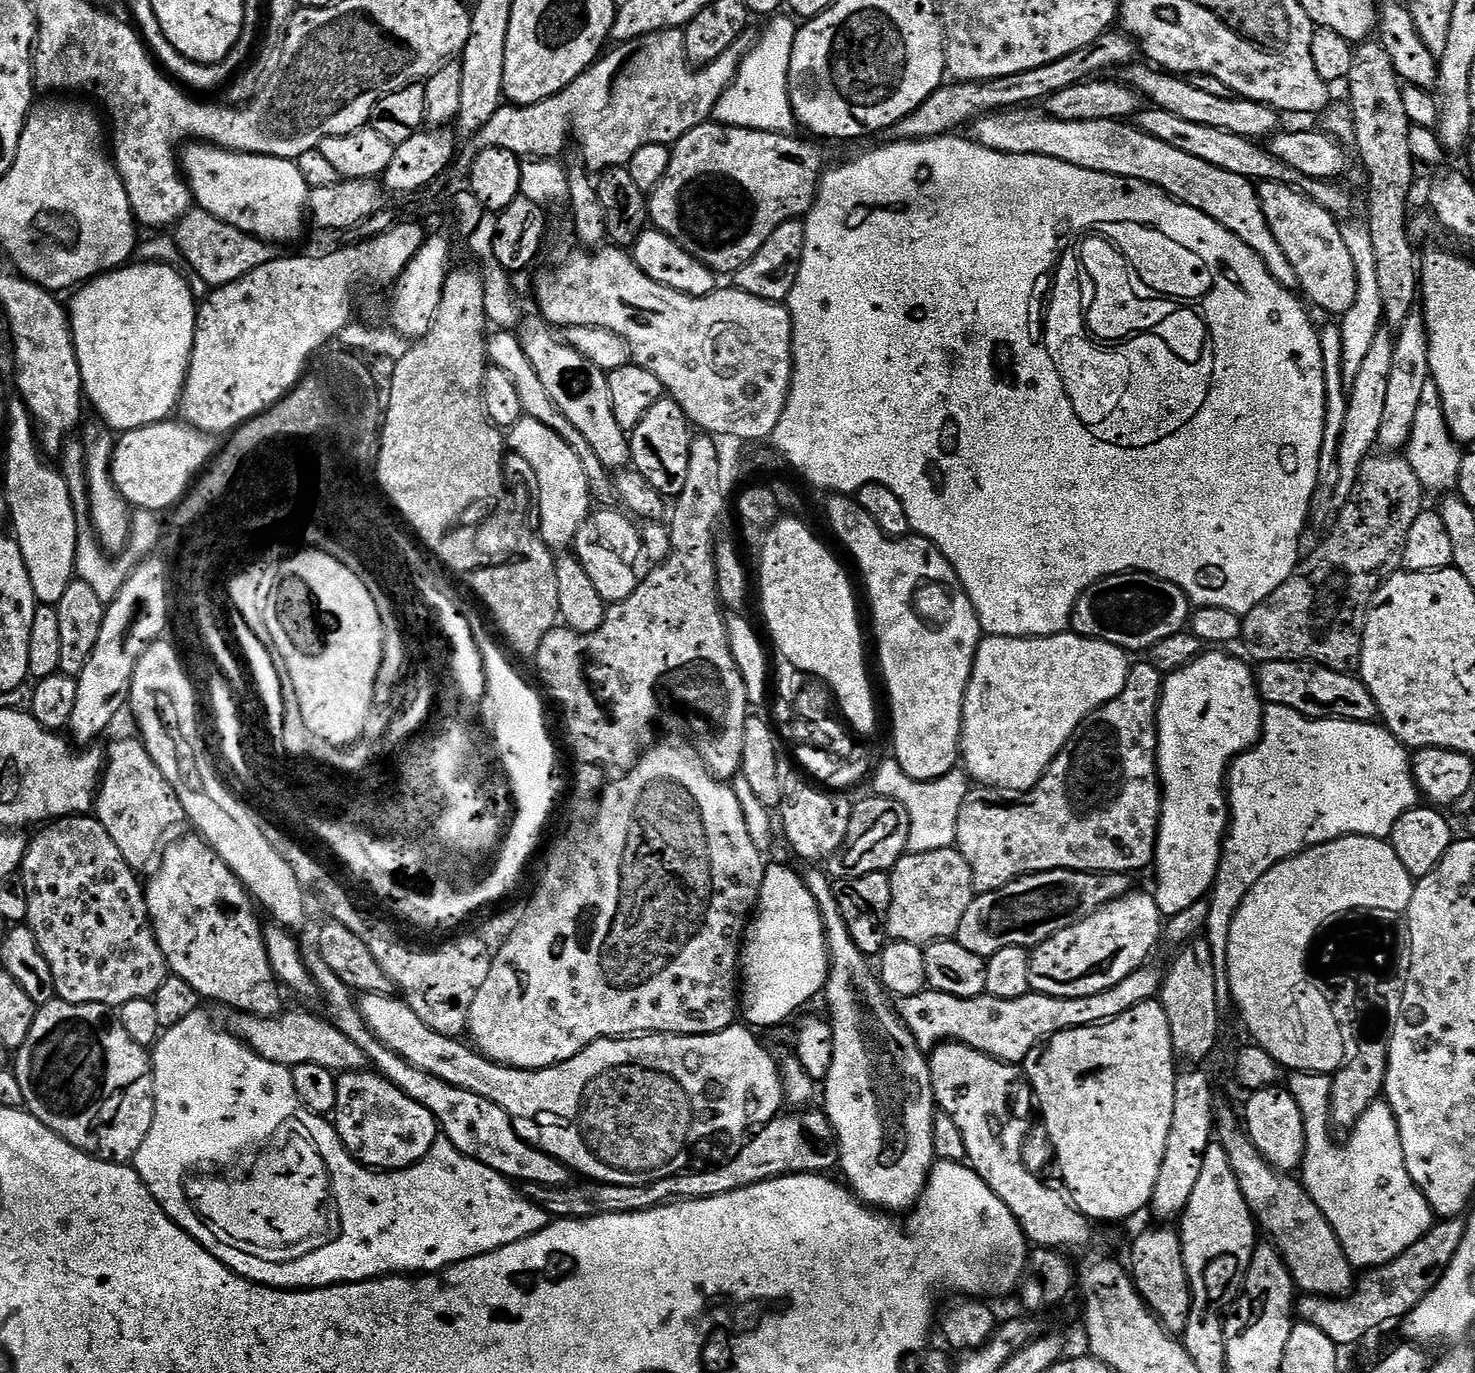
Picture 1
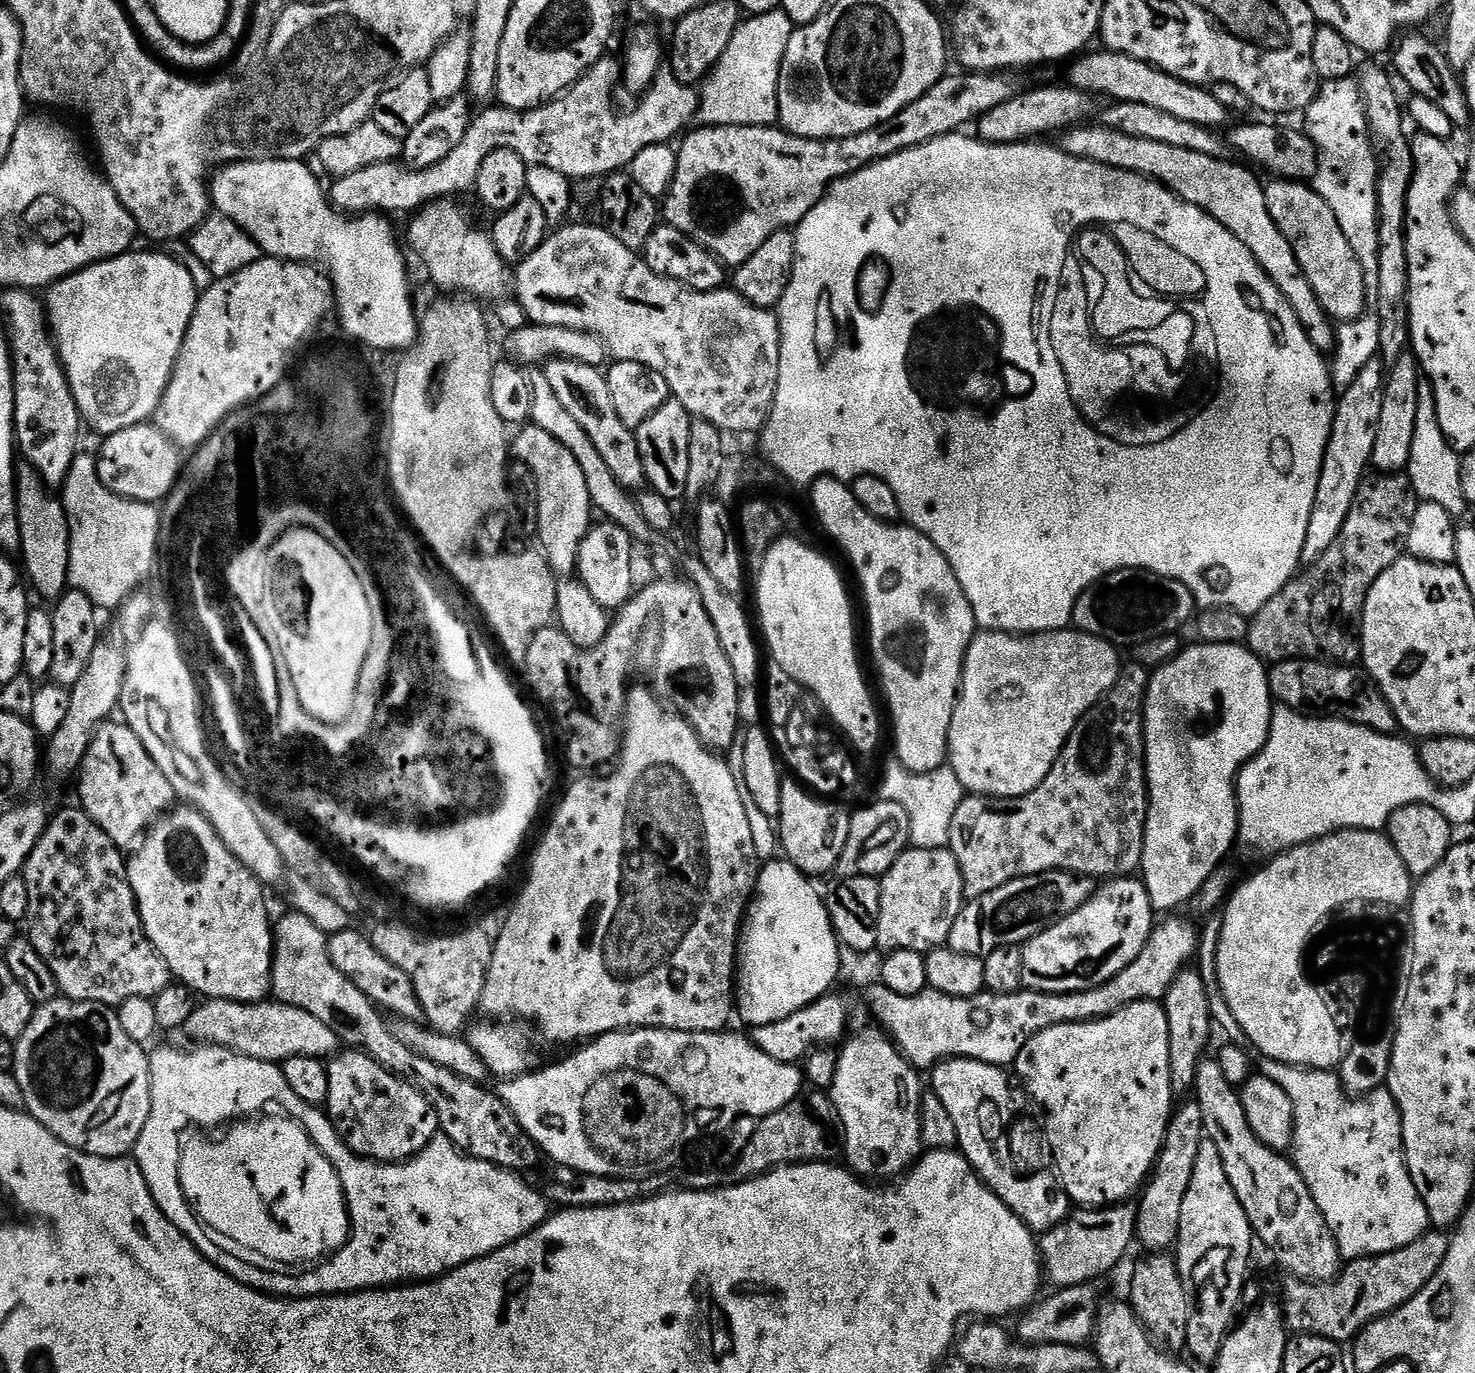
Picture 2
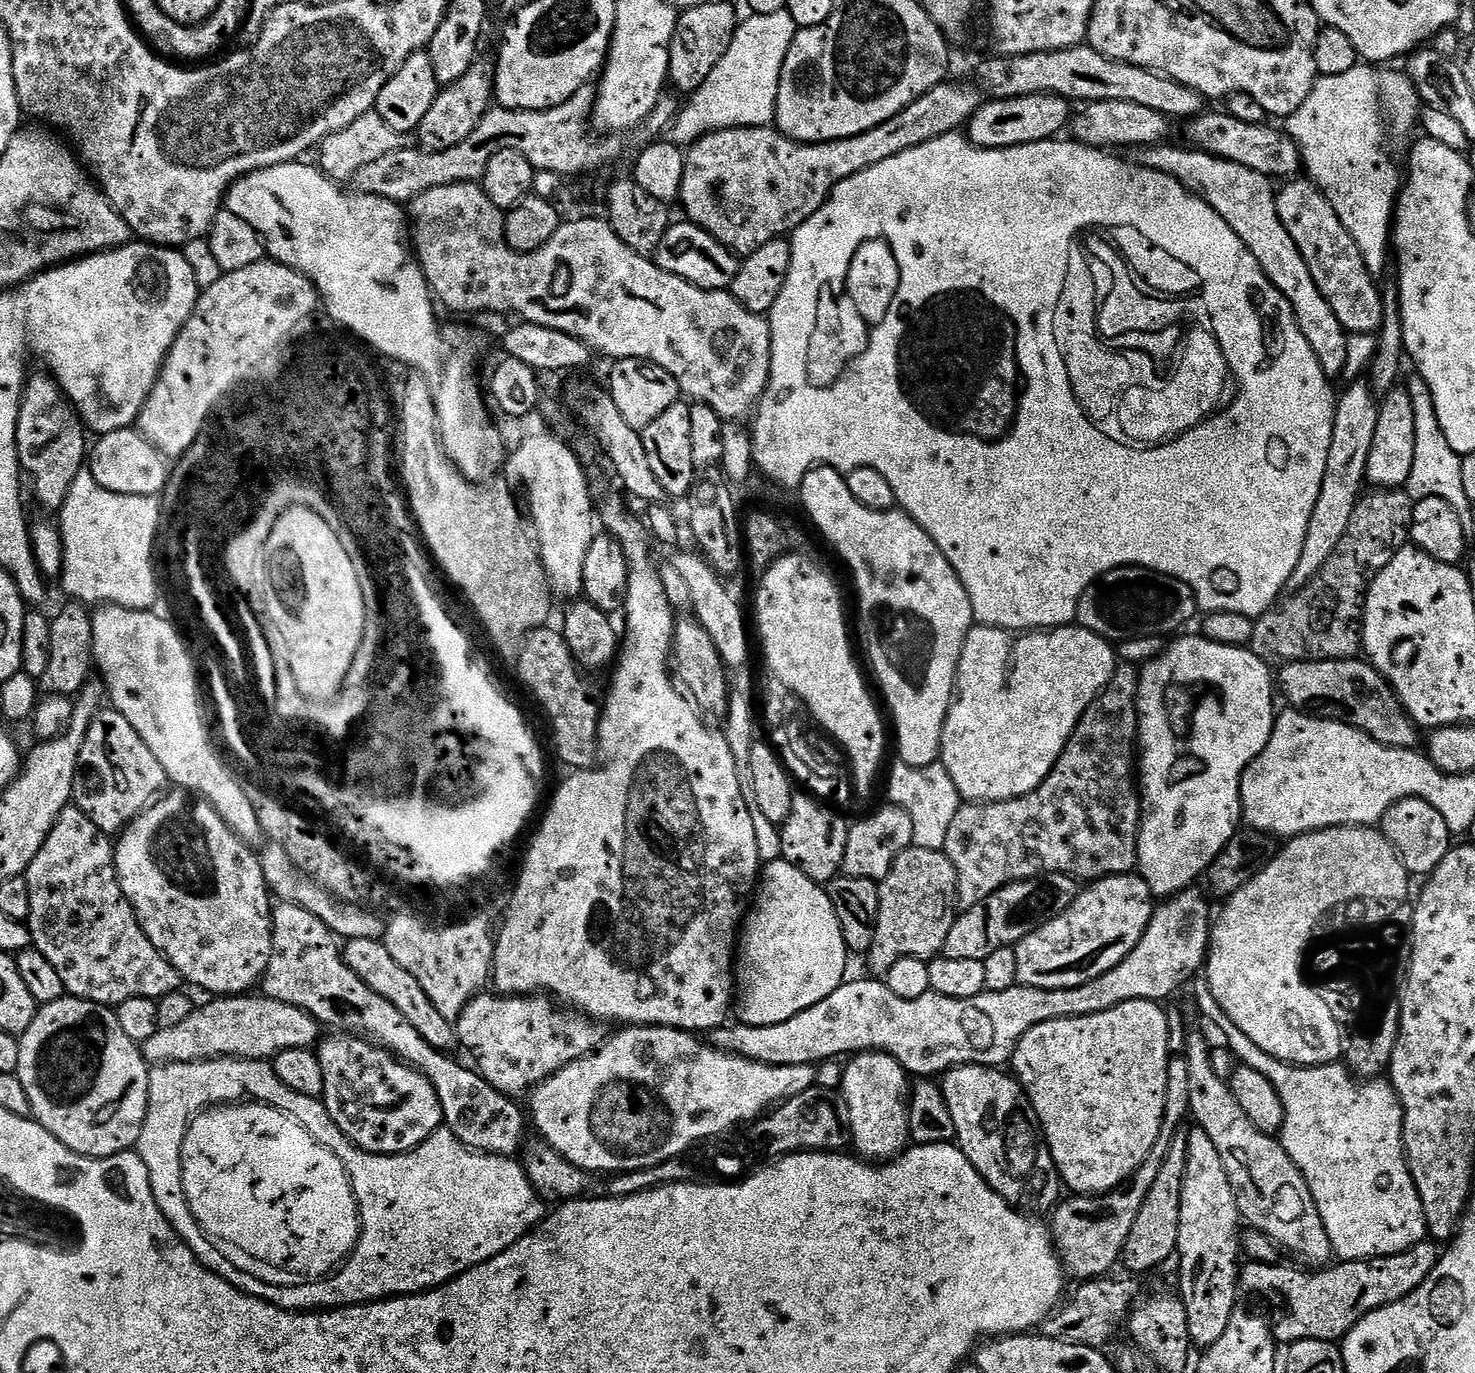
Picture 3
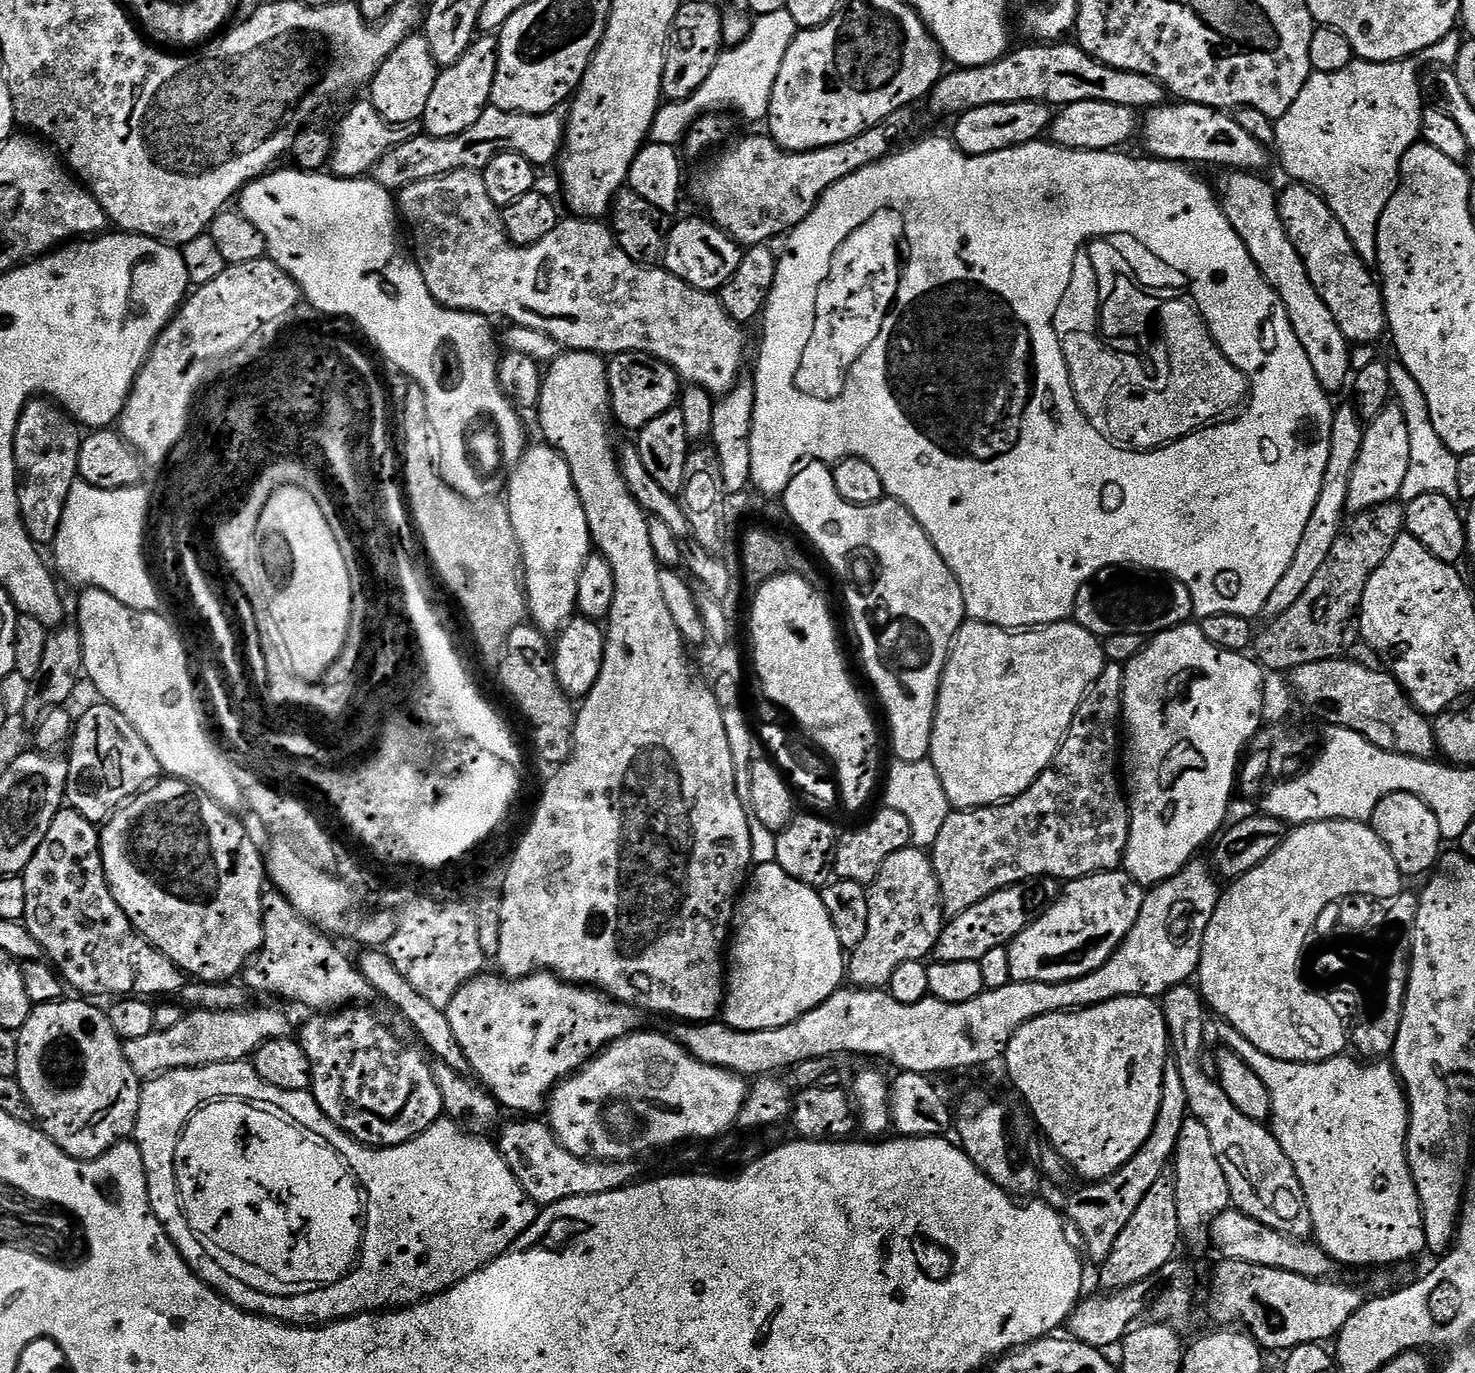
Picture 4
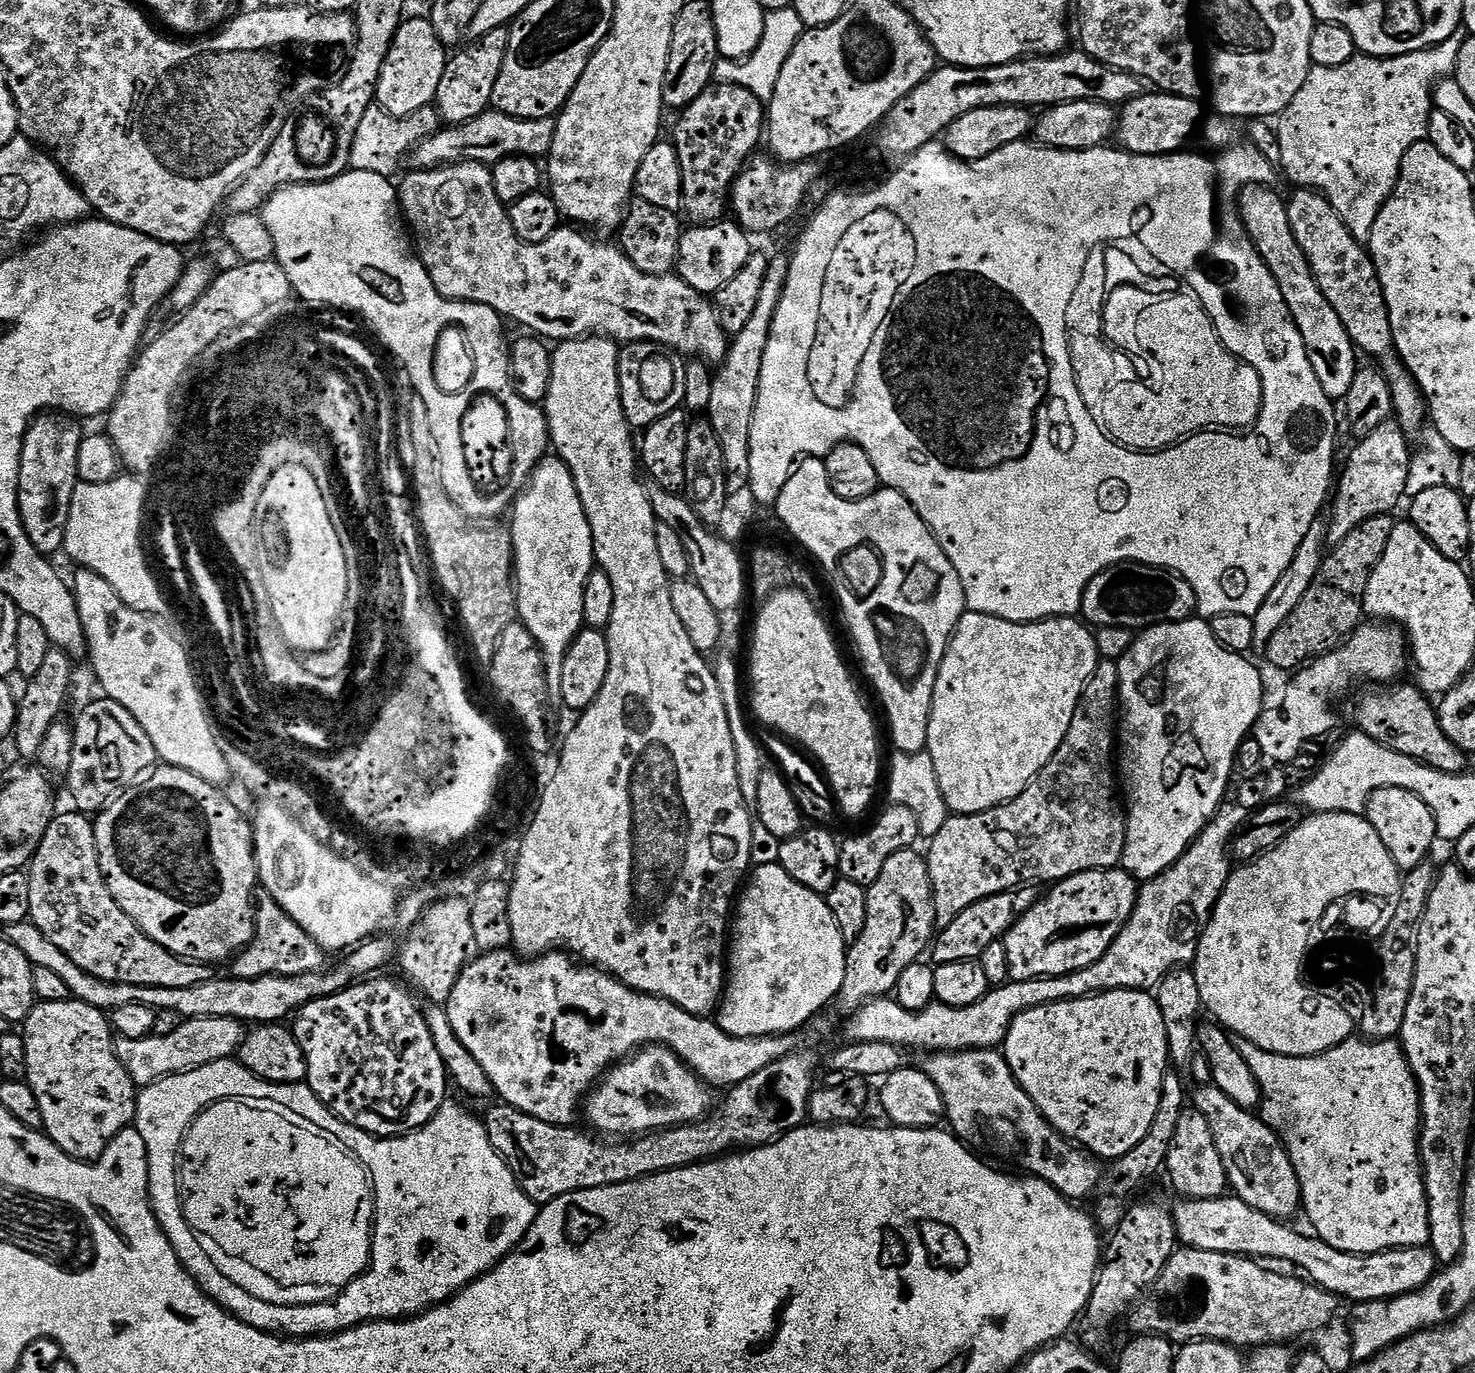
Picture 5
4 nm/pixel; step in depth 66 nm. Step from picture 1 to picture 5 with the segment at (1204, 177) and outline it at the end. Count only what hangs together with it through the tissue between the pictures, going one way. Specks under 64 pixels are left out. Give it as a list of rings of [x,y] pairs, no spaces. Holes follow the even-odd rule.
[[[1260,187],[1245,188],[1240,193],[1240,221],[1254,242],[1262,262],[1266,262],[1270,274],[1274,274],[1278,290],[1282,290],[1282,298],[1290,310],[1292,320],[1298,326],[1298,334],[1302,334],[1310,366],[1314,366],[1314,374],[1318,382],[1322,382],[1322,390],[1326,390],[1332,401],[1343,401],[1345,394],[1350,390],[1350,382],[1354,382],[1354,374],[1358,367],[1358,349],[1353,344],[1350,334],[1346,334],[1346,326],[1342,326],[1338,314],[1334,314],[1334,306],[1326,302],[1326,294],[1322,294],[1310,270],[1310,262],[1306,254],[1302,254],[1302,246],[1298,246],[1298,238],[1294,238],[1285,197],[1280,197],[1272,188]]]

